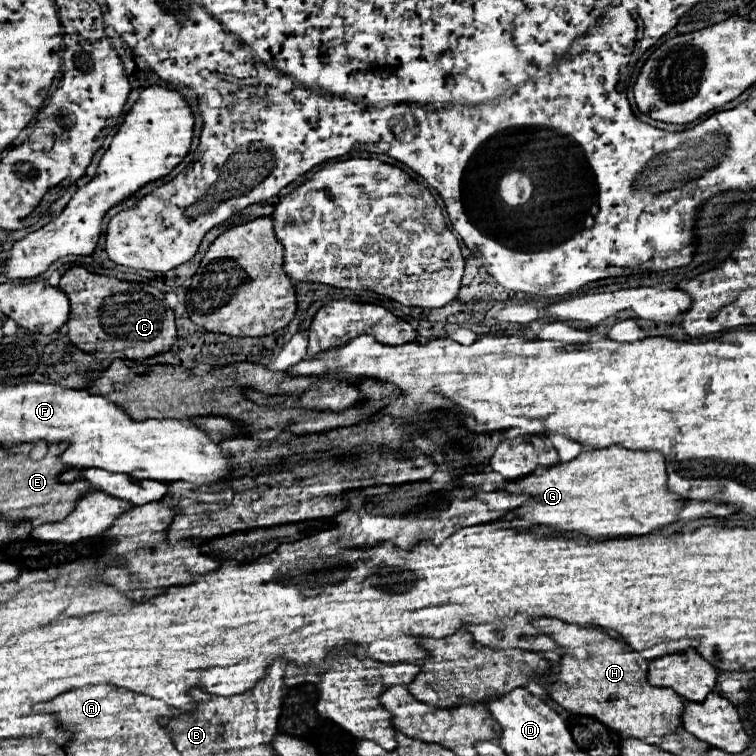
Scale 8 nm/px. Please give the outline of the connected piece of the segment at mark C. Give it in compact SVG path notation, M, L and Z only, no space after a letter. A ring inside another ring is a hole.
M72 266L60 278L58 288L64 290L68 300L70 300L70 318L66 322L68 336L74 342L74 346L78 346L84 352L112 354L112 352L126 350L128 358L144 360L148 356L170 350L174 346L174 342L176 342L174 310L170 306L166 306L164 294L158 288L154 288L152 284L148 284L148 282L124 282L124 280L112 278L112 276L88 272L82 266Z

